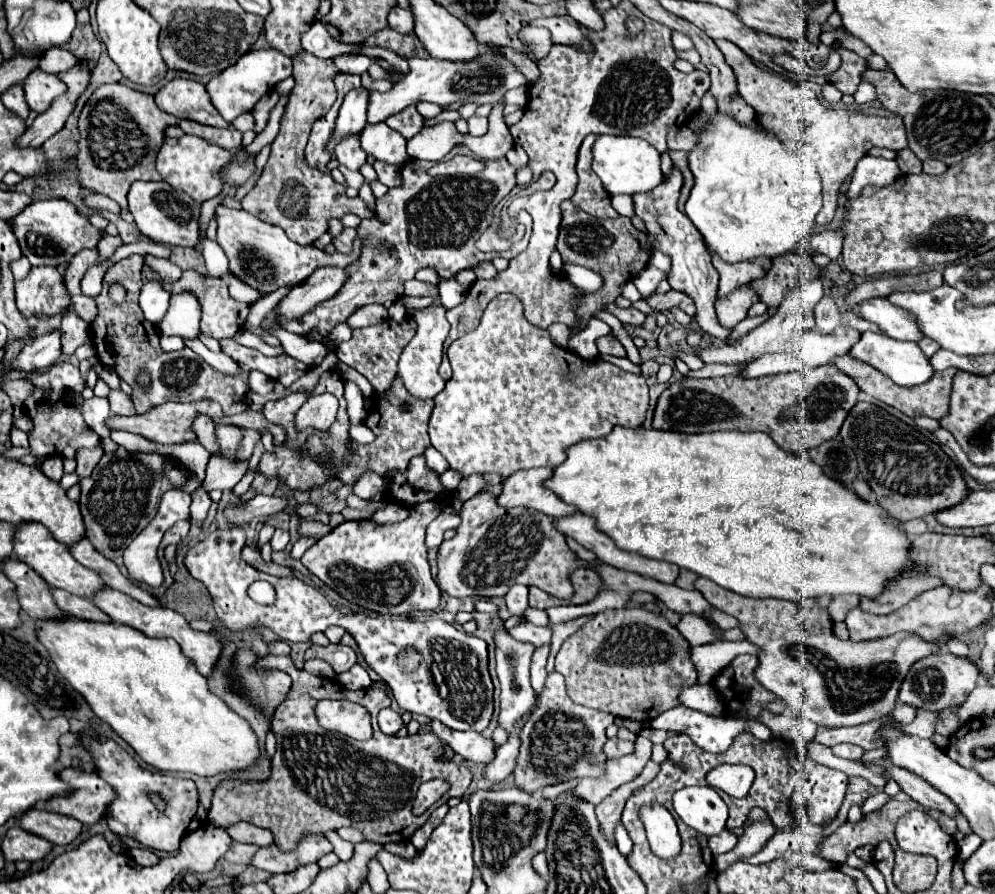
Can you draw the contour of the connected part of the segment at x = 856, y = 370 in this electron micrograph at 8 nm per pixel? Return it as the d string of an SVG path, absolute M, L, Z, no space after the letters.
M848 356L836 358L834 364L840 370L844 370L844 374L854 378L856 384L860 386L860 390L864 390L866 394L870 394L872 398L876 398L876 400L880 400L880 402L884 402L888 406L894 406L896 410L904 412L910 418L928 416L928 418L934 418L934 420L942 420L950 412L950 392L952 392L952 378L956 374L956 368L946 368L944 372L934 372L928 382L924 382L920 386L906 388L906 386L894 384L888 376L884 376L882 372L878 372L870 364L864 364L864 362L858 362L858 360L848 360Z

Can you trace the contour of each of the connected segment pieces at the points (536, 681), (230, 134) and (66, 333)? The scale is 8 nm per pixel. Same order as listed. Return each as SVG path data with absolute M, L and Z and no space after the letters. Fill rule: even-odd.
M544 646L544 648L538 648L536 652L534 652L534 656L532 656L532 688L534 688L534 692L536 692L536 696L542 692L542 688L544 688L544 680L546 680L546 658L548 658L548 652L550 652L550 648L548 646Z
M180 120L178 122L180 128L186 132L186 134L194 134L194 136L200 136L204 138L206 142L212 142L220 148L236 148L240 146L242 142L242 132L238 132L236 128L214 128L214 126L204 126L204 124L196 124L192 120Z
M74 310L69 311L68 314L64 314L59 323L57 317L55 317L56 316L52 316L46 320L46 322L48 322L46 330L49 332L53 330L62 332L62 352L66 355L73 355L78 344L75 341L76 346L73 345L72 348L70 340L80 340L80 337L84 337L85 335L89 337L88 333L91 333L90 326L84 322L84 320L78 318Z

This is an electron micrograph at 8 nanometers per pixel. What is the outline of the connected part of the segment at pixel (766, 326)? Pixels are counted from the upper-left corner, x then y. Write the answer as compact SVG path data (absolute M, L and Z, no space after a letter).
M814 278L806 284L800 284L798 288L790 290L790 294L782 300L778 312L768 318L762 326L758 326L756 330L752 330L748 336L744 336L738 344L730 346L724 344L722 348L702 348L700 358L704 362L724 362L724 364L738 364L738 362L750 362L766 352L784 352L786 350L786 342L794 336L800 334L800 330L810 330L812 328L812 316L814 316L814 306L818 304L818 300L824 296L824 286L822 286L822 278Z

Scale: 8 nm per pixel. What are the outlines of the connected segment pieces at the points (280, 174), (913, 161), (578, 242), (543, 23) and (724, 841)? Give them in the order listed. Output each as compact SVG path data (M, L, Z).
M308 52L294 60L294 80L296 86L290 92L288 104L284 108L284 116L280 120L280 132L272 142L272 152L268 164L264 166L256 186L242 198L242 210L256 216L262 222L272 226L280 226L286 236L298 244L312 244L324 232L330 220L342 218L348 212L358 214L360 218L372 218L374 214L364 208L360 198L348 198L346 186L336 184L332 176L324 176L322 172L310 170L302 166L304 146L310 136L312 124L324 116L330 106L336 102L337 90L334 86L334 76L340 70L336 68L334 60L330 58L316 58Z
M904 148L898 152L896 162L902 170L902 174L920 174L922 172L922 162L918 160L918 156L914 152L910 152L910 148Z
M570 200L562 202L562 222L560 222L560 234L558 234L558 250L562 254L564 264L578 264L592 268L604 276L604 286L600 292L584 294L580 292L580 310L586 318L592 318L592 314L602 312L604 304L610 304L614 298L620 296L620 284L630 280L632 274L646 268L650 260L648 252L648 234L636 230L630 224L630 218L616 216L608 220L600 220L594 216L588 216L580 208L576 208Z
M554 16L554 18L537 19L529 23L531 26L548 28L552 32L552 40L560 44L582 44L590 50L588 40L578 30L578 22L570 16Z
M724 830L724 832L716 834L716 836L712 836L708 842L710 842L710 848L714 850L714 856L718 856L718 854L728 852L728 850L732 850L736 846L736 834L730 832L730 830Z

